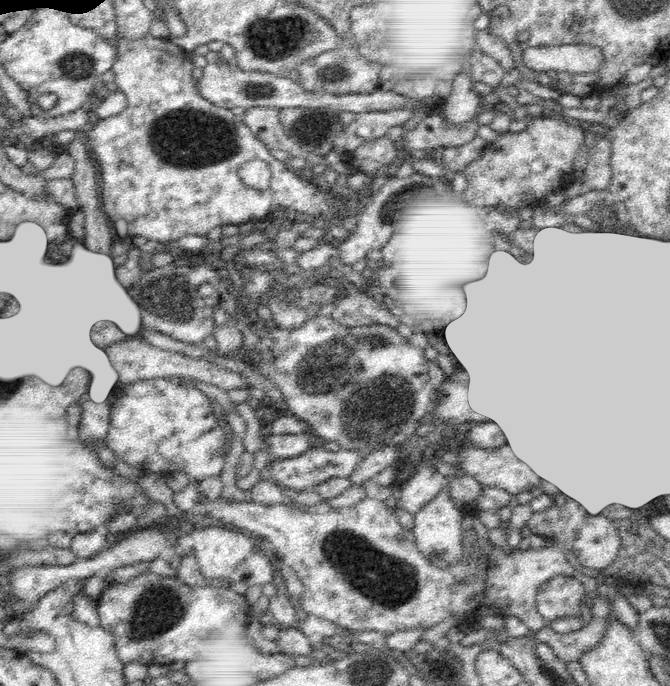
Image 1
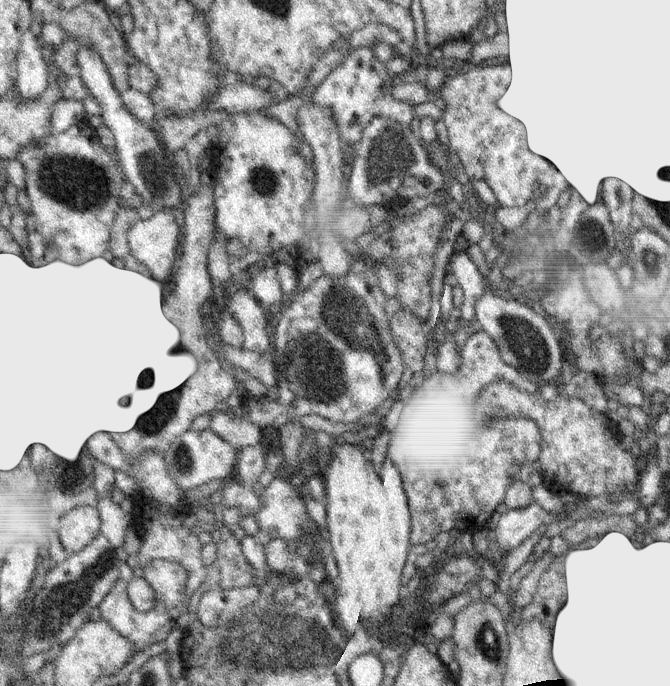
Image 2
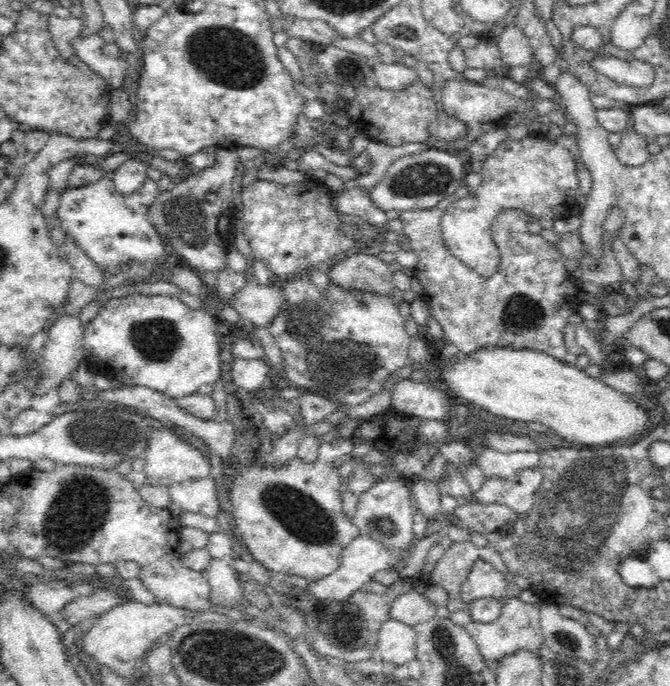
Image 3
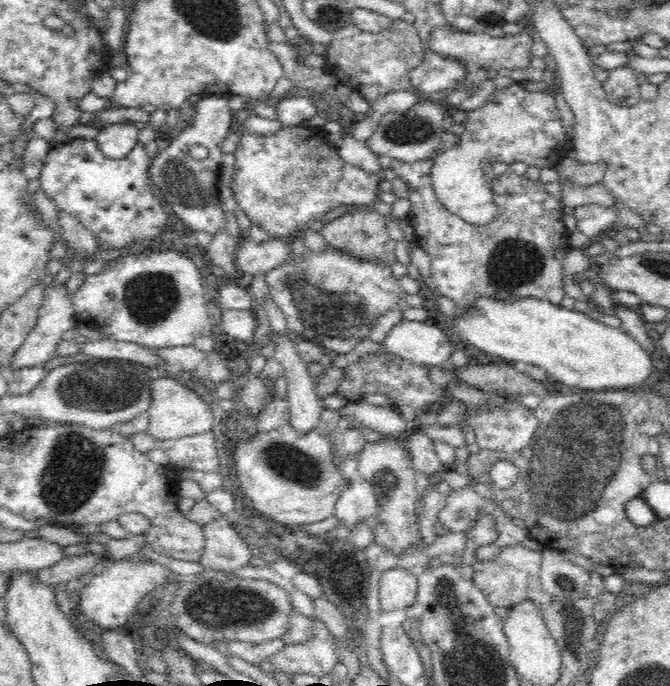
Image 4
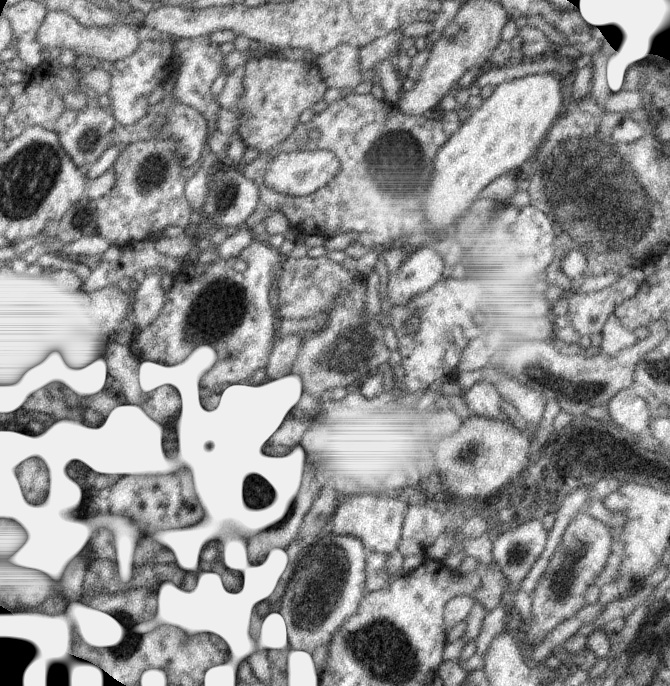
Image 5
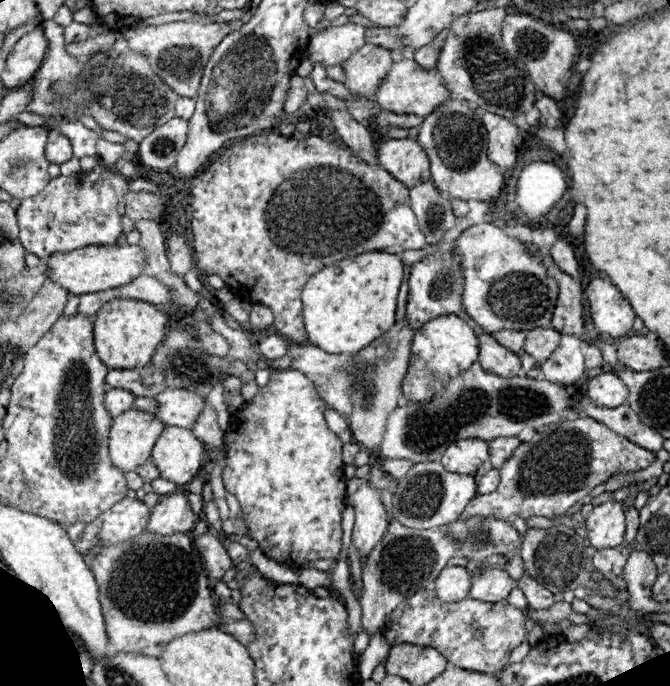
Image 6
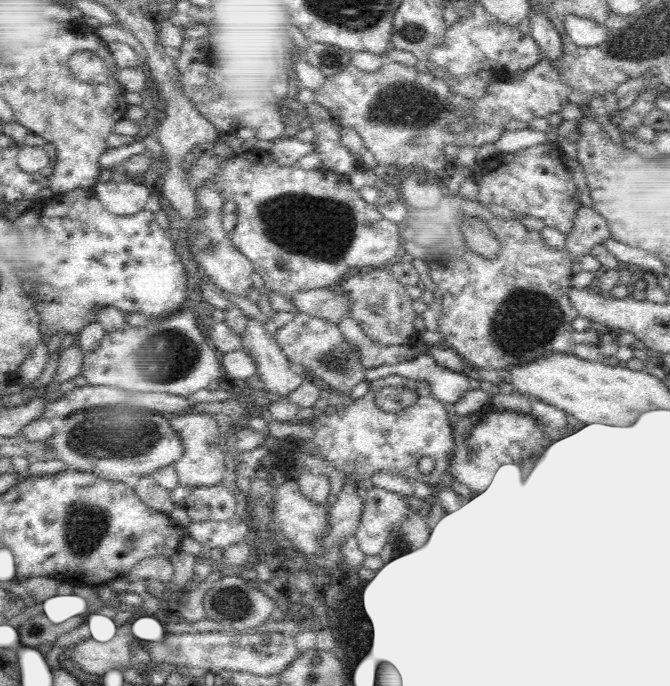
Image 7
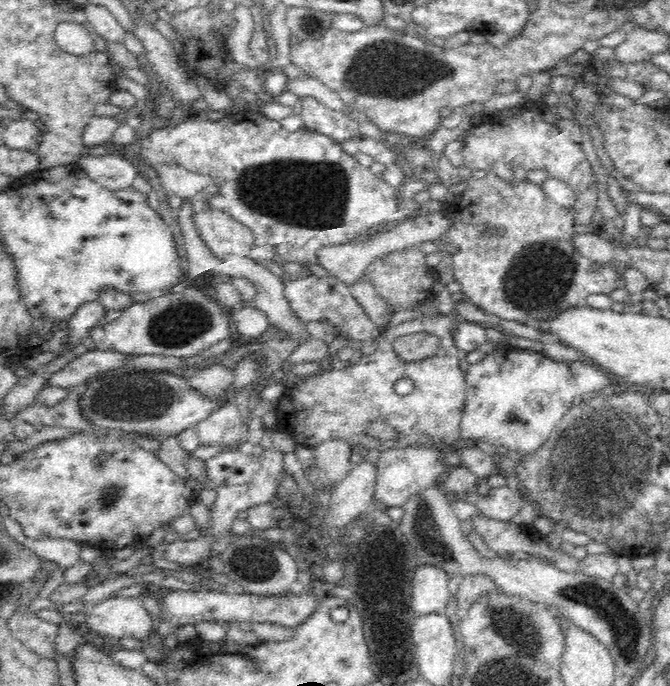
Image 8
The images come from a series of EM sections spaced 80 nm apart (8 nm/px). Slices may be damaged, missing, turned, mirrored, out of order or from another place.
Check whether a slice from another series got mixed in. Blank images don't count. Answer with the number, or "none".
6

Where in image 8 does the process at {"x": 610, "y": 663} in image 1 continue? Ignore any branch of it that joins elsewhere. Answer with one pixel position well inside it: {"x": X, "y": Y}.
{"x": 588, "y": 669}

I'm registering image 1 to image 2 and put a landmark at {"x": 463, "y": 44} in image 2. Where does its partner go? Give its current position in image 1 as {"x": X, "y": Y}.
{"x": 80, "y": 209}

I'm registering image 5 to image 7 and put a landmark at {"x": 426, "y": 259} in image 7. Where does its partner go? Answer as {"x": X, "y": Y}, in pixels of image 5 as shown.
{"x": 301, "y": 224}

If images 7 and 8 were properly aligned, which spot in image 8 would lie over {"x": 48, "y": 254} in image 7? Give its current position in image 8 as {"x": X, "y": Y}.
{"x": 37, "y": 229}

